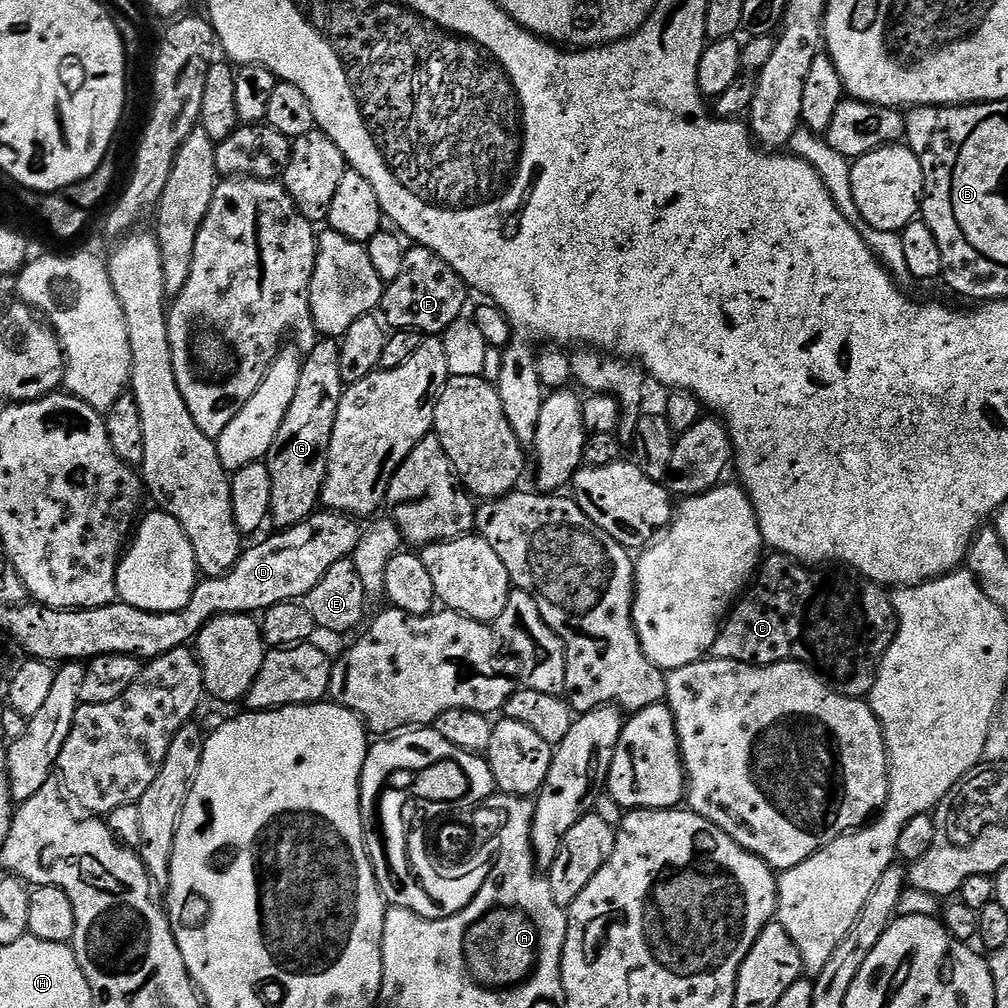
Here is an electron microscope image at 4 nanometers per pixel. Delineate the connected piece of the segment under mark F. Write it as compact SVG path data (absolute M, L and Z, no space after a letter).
M413 246L402 258L402 271L398 278L387 281L379 311L389 329L411 330L428 338L443 334L455 320L465 315L464 303L470 297L470 289L463 278L438 254L419 246Z

